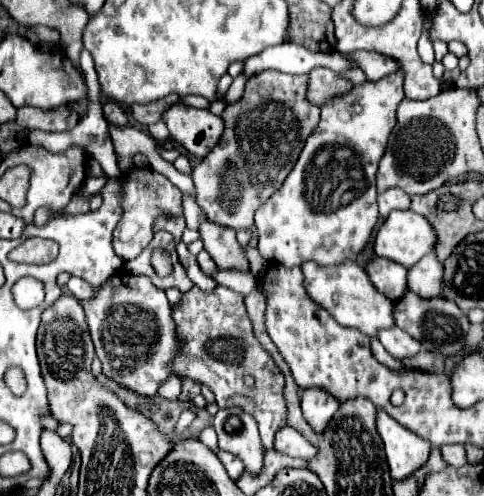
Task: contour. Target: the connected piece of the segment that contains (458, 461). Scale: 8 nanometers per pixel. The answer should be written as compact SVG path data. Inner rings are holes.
M444 444L444 446L440 446L440 452L442 452L442 458L446 460L446 464L450 464L450 466L454 466L454 468L460 468L460 466L464 466L466 464L466 450L464 450L464 446L448 446L448 444Z

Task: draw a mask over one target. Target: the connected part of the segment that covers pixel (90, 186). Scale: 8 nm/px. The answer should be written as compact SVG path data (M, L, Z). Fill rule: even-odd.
M102 176L102 177L87 177L83 184L83 189L91 194L97 194L100 192L102 187L105 185L108 177Z

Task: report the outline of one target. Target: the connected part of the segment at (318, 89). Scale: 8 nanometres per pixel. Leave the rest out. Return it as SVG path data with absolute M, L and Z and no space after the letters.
M314 68L310 72L310 82L308 82L308 100L316 106L322 106L330 102L336 96L344 96L346 92L352 90L352 82L346 78L336 76L330 68Z

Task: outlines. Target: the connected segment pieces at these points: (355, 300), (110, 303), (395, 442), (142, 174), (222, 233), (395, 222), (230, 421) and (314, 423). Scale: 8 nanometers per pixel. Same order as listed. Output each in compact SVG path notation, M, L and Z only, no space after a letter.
M344 260L344 264L340 262L328 268L320 268L308 262L302 264L302 272L304 272L304 286L308 296L316 304L326 308L338 324L348 328L358 328L368 336L376 336L378 330L390 328L394 324L392 318L394 302L388 300L386 296L380 296L380 292L376 292L376 288L368 280L368 274L354 260Z
M118 272L118 274L112 274L106 282L102 282L94 290L92 298L80 300L80 304L86 312L88 330L90 330L96 354L102 362L104 374L142 396L156 396L160 382L170 376L166 362L172 356L176 356L176 336L172 328L170 302L164 290L156 288L148 276L132 276L128 272Z
M378 408L376 414L376 430L384 442L392 478L402 480L428 460L432 444L428 444L428 440L422 440L420 436L414 436L414 432L398 424L382 408Z
M134 168L124 180L124 220L114 230L114 250L120 258L136 258L152 240L152 224L160 214L182 214L182 192L162 174L150 168Z
M200 218L200 228L198 228L204 250L212 256L212 260L220 268L246 268L248 260L242 252L242 246L236 242L234 230L222 224L214 224L208 218Z
M392 210L378 228L374 254L410 268L410 264L432 252L434 242L436 234L424 216L412 210Z
M242 408L218 410L214 416L218 448L238 454L248 472L260 472L264 448L258 436L258 424Z
M306 388L300 392L300 396L302 396L302 412L306 422L316 432L322 432L328 420L334 416L340 402L324 388Z

